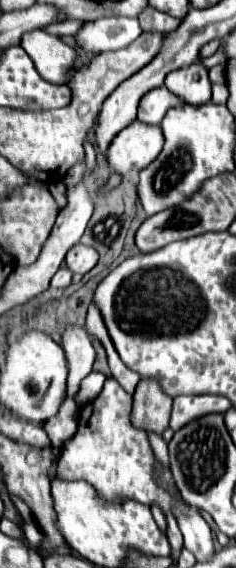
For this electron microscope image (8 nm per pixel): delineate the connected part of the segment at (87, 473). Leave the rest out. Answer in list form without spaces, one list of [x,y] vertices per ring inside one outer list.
[[[108,378],[100,396],[84,406],[78,416],[78,432],[64,444],[58,460],[58,478],[86,480],[90,482],[100,498],[118,500],[130,498],[142,504],[160,504],[168,518],[168,540],[174,552],[182,550],[182,534],[176,526],[176,518],[168,514],[168,494],[152,482],[152,448],[144,430],[136,430],[130,422],[132,396],[114,380]]]

